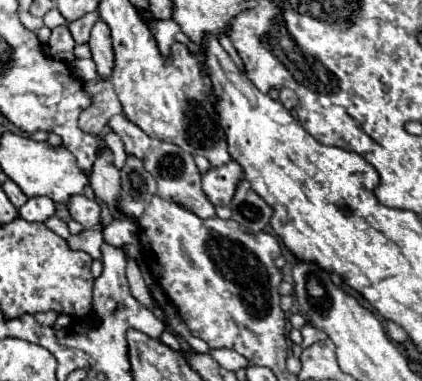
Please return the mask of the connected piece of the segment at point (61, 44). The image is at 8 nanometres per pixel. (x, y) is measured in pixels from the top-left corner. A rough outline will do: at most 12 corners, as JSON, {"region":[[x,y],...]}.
{"region":[[66,24],[52,30],[52,58],[74,60],[74,40]]}

